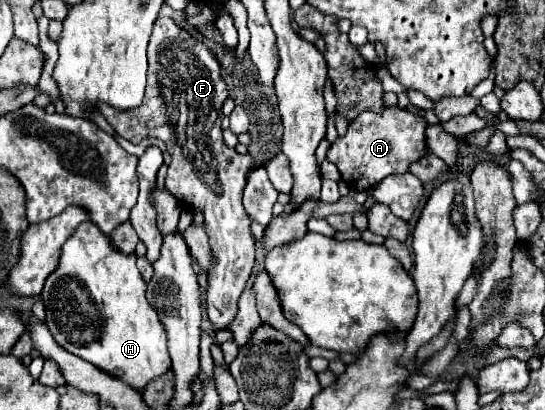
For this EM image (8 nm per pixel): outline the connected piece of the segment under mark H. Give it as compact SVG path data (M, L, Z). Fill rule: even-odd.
M83 223L65 241L59 257L59 267L47 277L41 291L41 301L45 303L47 311L45 325L51 329L51 335L63 349L75 353L77 357L83 357L109 375L119 377L133 389L143 391L151 379L163 375L171 367L171 359L167 351L167 333L145 297L145 281L141 279L135 261L135 253L127 255L115 249L111 239L95 223Z

